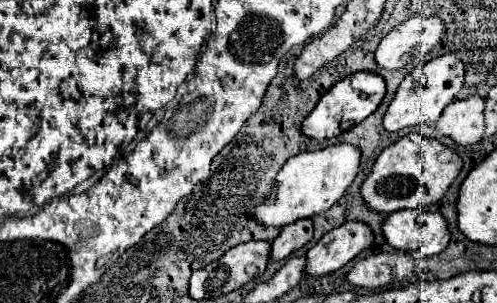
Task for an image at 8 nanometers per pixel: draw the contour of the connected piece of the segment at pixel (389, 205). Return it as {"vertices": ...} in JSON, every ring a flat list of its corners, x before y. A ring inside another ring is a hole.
{"vertices":[[420,137,420,139,406,139,406,141,412,143,406,143,396,153,392,153,392,149,386,147,378,155,370,175,360,185,360,195,364,197,366,205,376,213,388,215,400,209,424,209,428,205,438,203,446,195,450,183,458,177,462,169,462,159,450,147,442,145,436,139],[398,159,404,163,394,163]]}

